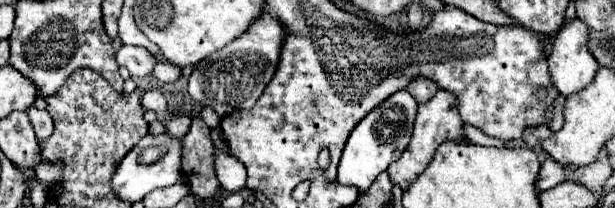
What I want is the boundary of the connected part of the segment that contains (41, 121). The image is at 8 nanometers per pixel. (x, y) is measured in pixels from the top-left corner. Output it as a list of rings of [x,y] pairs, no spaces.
[[[34,106],[28,110],[28,116],[30,116],[30,122],[36,130],[36,136],[38,138],[50,138],[50,134],[54,132],[54,120],[52,116],[46,112],[46,110],[36,110]]]

